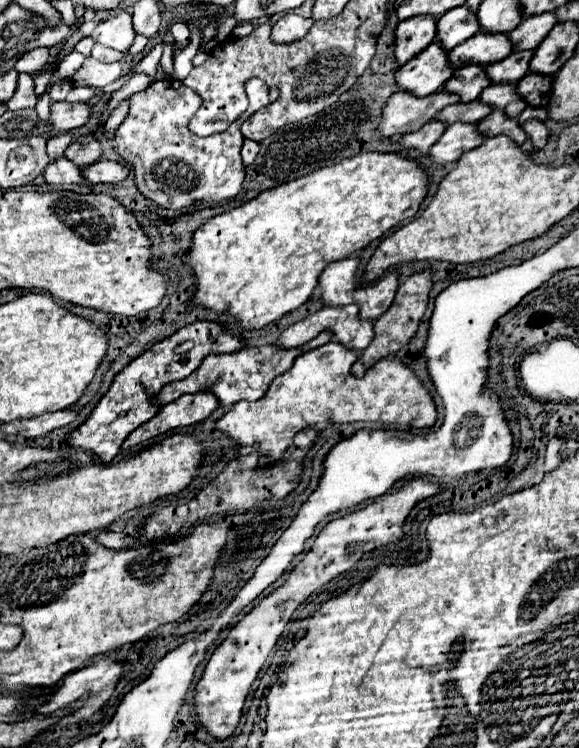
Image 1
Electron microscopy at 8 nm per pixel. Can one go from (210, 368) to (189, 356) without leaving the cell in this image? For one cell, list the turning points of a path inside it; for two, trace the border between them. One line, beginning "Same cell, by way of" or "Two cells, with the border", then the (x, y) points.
Two cells, with the border (160, 407), (152, 403), (150, 399), (151, 396), (157, 395), (163, 386), (190, 376), (208, 355), (233, 353), (241, 350)

